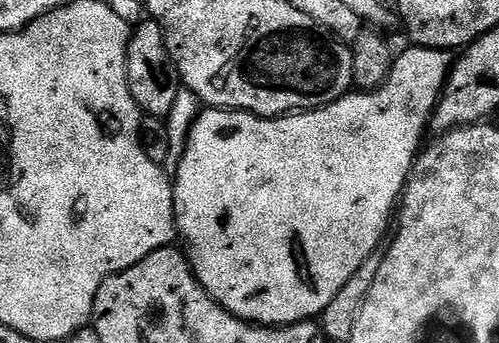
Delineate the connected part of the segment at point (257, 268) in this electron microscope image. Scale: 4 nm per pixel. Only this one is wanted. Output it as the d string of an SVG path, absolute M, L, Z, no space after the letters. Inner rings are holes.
M422 46L408 49L396 55L393 70L382 86L372 92L350 92L329 106L321 106L317 110L294 112L280 118L261 118L258 114L249 114L246 110L216 108L205 108L198 113L181 163L171 182L173 221L176 233L185 241L184 249L187 251L189 265L197 275L198 282L224 310L230 310L237 318L259 326L294 326L296 322L320 319L327 304L331 304L331 300L339 296L339 290L347 284L347 280L351 280L355 272L363 269L368 263L365 261L376 252L377 245L389 226L389 217L392 214L394 217L404 195L409 176L413 173L422 149L421 141L425 138L425 129L430 129L433 109L437 107L437 99L449 81L451 69L451 58L446 51L428 50Z

